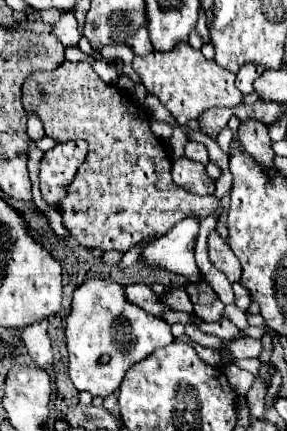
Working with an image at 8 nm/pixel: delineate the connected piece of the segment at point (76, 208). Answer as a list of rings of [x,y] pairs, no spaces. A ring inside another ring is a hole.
[[[65,60],[57,70],[31,74],[23,84],[23,104],[25,110],[37,110],[45,128],[45,136],[53,138],[55,142],[83,138],[89,144],[87,158],[69,184],[67,196],[61,200],[63,226],[83,248],[99,248],[101,252],[127,252],[129,248],[147,242],[151,236],[167,234],[187,216],[205,220],[207,216],[221,214],[223,206],[217,196],[197,196],[173,182],[171,158],[167,156],[163,142],[153,136],[145,110],[135,106],[127,92],[121,92],[117,86],[99,80],[87,62]]]

